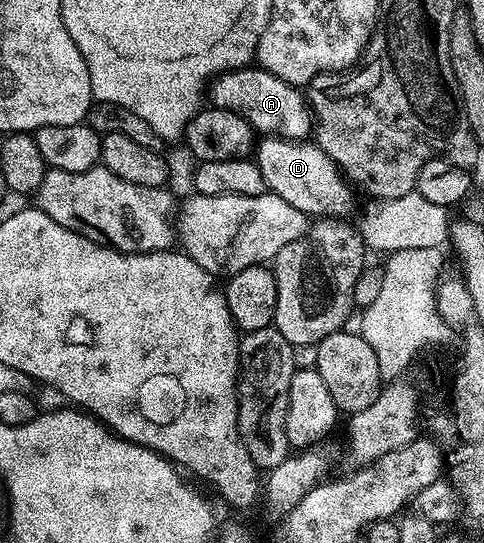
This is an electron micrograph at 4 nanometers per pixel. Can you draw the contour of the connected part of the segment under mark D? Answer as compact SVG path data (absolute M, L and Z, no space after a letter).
M267 136L258 143L253 160L261 168L261 176L265 176L268 191L281 196L298 212L316 219L340 220L354 212L356 187L348 181L339 165L314 141Z

